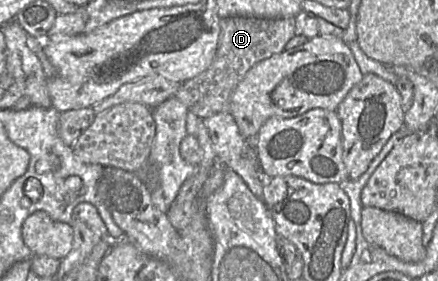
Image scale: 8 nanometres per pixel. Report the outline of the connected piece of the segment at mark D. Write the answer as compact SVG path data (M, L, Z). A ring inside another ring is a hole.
M232 16L221 18L219 24L219 43L212 64L201 74L184 82L174 95L178 100L186 105L189 111L197 115L200 119L205 119L221 112L230 112L231 97L238 83L242 80L245 74L260 61L283 52L287 42L296 35L295 17L255 18Z

